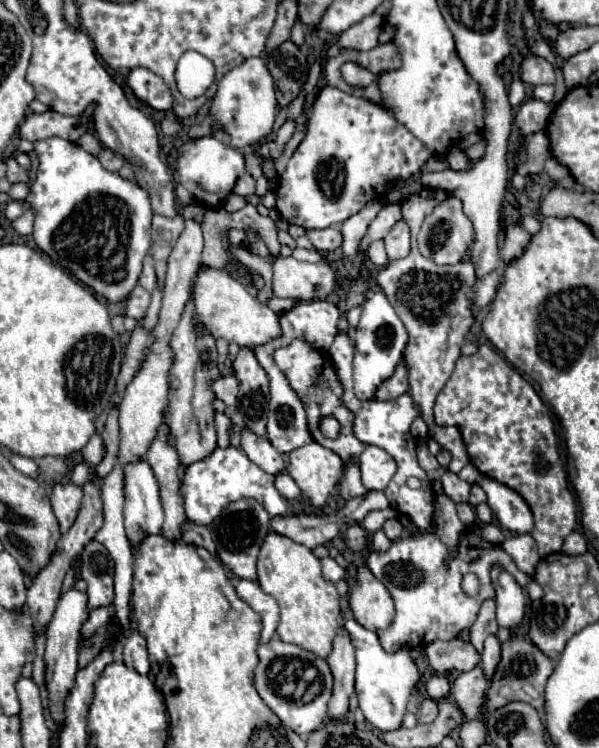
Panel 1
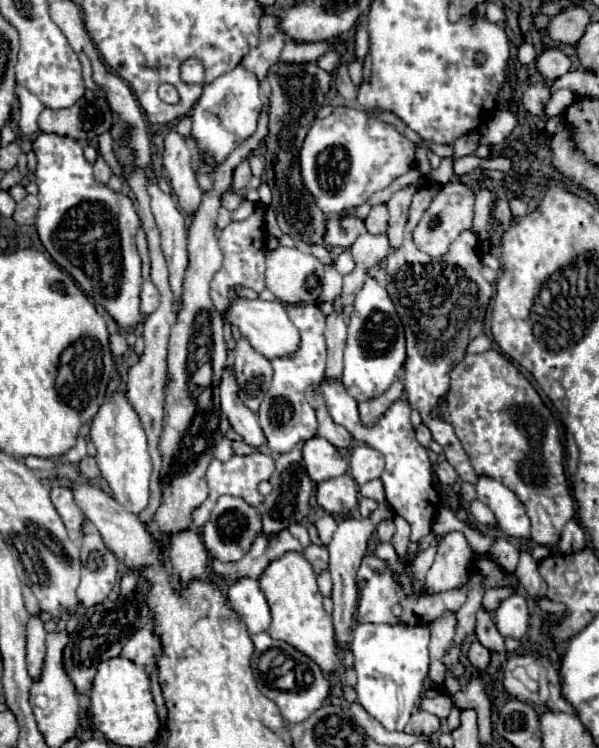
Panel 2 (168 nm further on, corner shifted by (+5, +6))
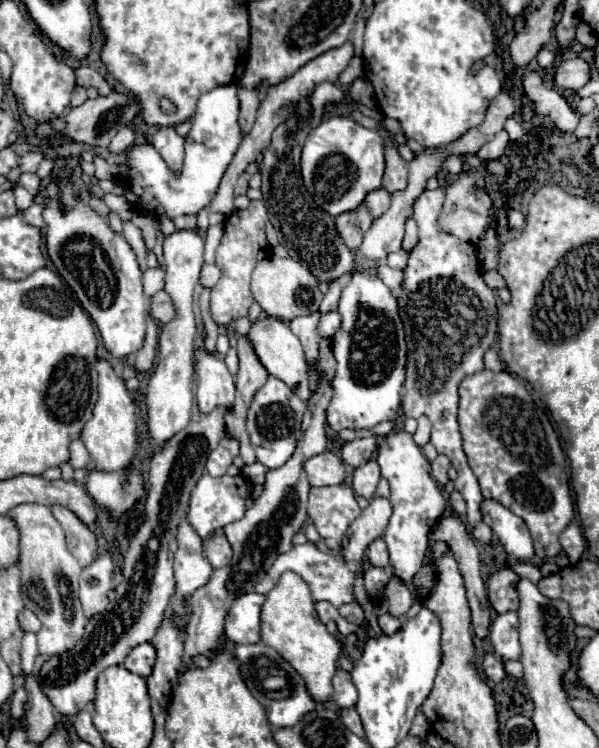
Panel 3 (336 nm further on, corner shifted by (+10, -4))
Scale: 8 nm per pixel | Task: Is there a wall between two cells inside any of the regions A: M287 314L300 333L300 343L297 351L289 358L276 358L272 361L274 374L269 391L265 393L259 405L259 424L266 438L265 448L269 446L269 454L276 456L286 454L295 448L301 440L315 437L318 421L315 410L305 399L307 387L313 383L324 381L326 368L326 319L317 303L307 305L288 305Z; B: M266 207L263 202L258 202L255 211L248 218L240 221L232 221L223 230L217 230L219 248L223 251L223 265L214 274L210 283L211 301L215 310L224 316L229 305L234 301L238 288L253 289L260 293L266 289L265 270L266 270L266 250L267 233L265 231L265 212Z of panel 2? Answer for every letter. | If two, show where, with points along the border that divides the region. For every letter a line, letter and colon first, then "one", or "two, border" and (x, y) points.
A: one
B: one

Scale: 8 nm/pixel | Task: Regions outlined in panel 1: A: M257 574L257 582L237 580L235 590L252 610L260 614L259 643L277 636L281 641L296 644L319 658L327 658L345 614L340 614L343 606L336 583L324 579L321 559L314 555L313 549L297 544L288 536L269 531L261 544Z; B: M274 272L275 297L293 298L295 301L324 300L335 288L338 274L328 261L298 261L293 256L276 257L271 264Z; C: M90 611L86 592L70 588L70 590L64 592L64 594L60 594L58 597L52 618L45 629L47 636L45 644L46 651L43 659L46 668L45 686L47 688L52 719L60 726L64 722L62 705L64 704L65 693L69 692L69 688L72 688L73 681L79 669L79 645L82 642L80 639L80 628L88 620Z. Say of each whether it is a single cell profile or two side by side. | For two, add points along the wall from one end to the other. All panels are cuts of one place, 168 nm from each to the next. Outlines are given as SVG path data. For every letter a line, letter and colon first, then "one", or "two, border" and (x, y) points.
A: two, border (258, 581), (257, 583), (277, 603), (279, 618), (276, 635)
B: one
C: one

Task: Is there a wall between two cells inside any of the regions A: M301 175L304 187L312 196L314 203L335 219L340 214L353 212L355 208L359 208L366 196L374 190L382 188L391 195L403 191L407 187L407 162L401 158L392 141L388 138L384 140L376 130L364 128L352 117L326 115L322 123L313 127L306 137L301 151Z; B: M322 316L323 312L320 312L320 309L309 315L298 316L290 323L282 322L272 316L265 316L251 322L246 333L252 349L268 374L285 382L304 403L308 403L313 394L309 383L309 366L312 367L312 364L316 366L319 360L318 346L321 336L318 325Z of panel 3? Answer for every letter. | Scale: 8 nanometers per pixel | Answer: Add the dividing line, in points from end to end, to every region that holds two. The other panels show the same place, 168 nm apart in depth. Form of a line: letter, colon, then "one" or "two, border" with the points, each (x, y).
A: two, border (385, 140), (385, 169), (382, 176), (382, 187)
B: two, border (289, 323), (289, 329), (301, 344), (308, 366)

